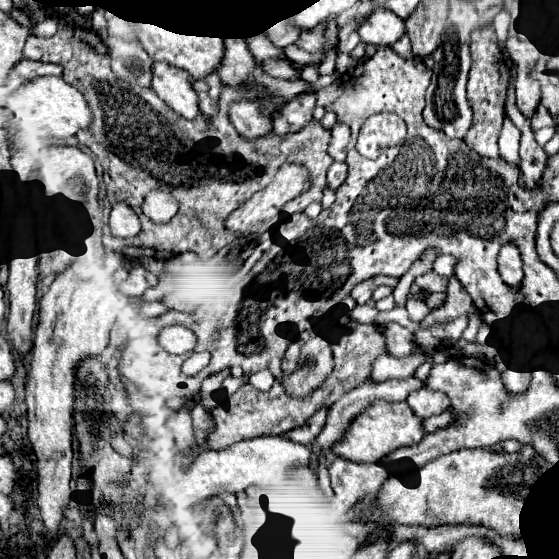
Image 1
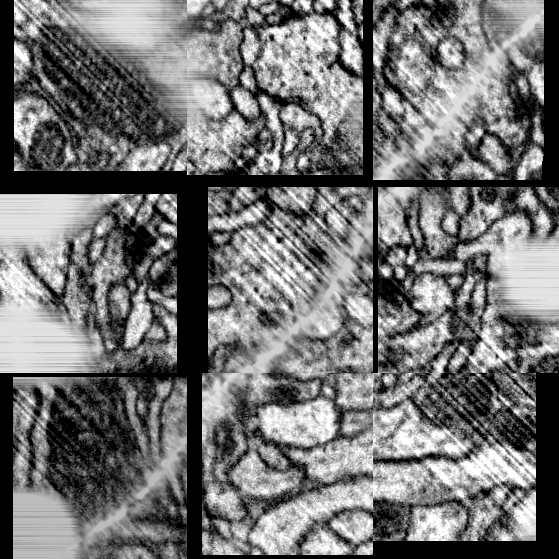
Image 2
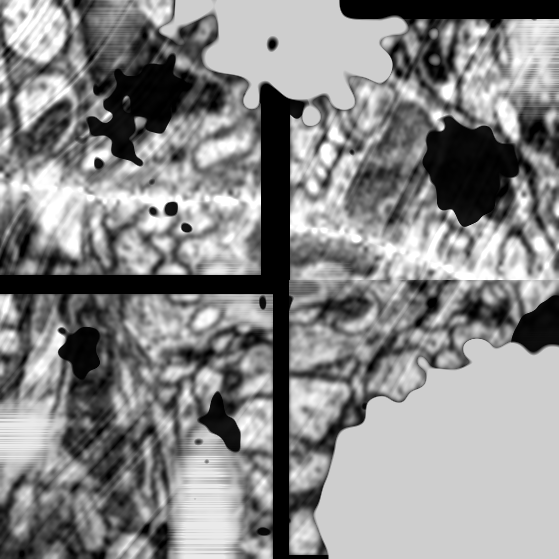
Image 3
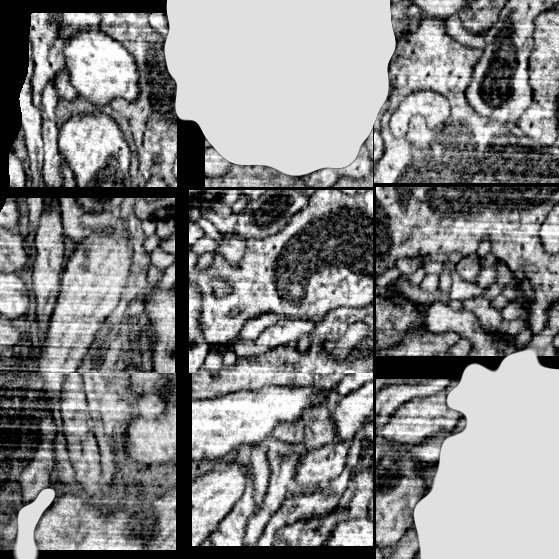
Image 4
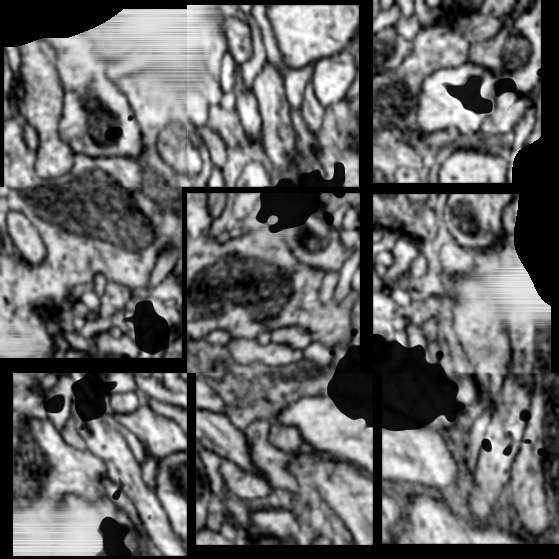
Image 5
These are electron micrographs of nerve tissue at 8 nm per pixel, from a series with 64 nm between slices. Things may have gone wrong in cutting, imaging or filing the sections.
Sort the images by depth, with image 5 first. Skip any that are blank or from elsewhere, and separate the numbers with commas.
5, 4, 1, 3, 2

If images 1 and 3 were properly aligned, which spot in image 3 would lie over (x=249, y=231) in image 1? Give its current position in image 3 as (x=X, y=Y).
(x=222, y=173)

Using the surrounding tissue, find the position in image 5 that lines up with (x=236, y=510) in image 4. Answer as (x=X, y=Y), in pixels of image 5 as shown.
(x=337, y=521)

